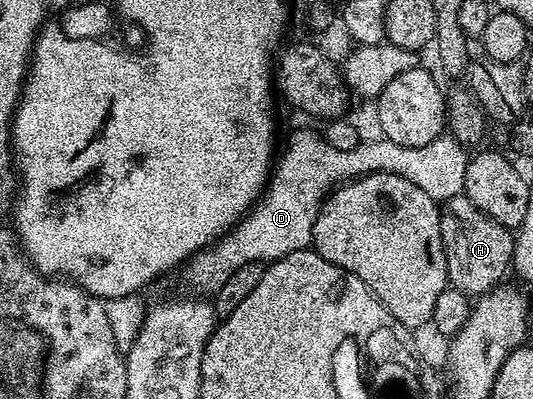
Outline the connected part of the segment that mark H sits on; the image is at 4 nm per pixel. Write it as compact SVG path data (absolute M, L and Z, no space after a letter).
M463 195L450 198L440 205L440 230L451 288L475 299L505 280L504 272L509 272L516 246L513 230L502 227L502 223L478 211L478 207L474 207L474 203L470 203L470 199Z

